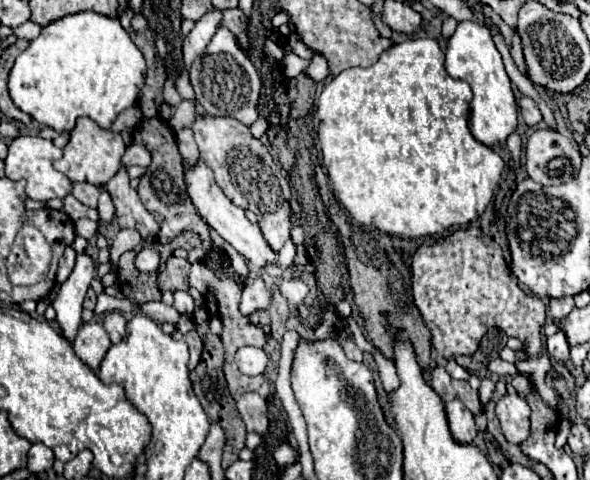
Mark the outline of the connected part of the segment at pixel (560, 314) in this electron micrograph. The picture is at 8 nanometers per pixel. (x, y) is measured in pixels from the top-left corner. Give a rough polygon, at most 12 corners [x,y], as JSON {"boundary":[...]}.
{"boundary":[[574,298],[550,300],[550,314],[564,320],[574,308]]}

